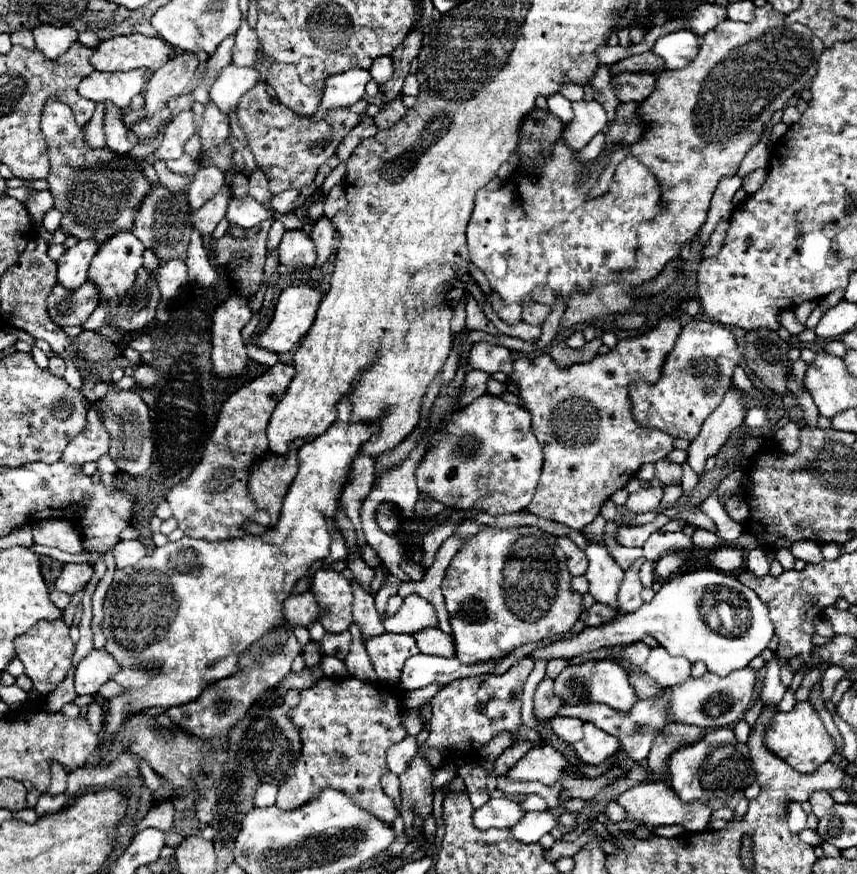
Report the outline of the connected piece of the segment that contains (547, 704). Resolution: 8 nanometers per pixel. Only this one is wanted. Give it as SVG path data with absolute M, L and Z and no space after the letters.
M543 679L535 689L535 717L539 721L549 721L555 717L555 711L561 707L561 699L553 693L553 681Z

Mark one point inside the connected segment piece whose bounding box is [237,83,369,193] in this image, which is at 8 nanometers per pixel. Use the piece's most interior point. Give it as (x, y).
(289, 149)

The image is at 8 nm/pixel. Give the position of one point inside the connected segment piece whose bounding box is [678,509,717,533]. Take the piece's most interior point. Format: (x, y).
(698, 518)

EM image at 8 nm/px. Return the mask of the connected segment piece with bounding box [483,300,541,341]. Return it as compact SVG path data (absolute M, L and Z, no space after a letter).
M487 300L483 301L483 312L501 334L520 338L524 341L535 341L541 334L541 327L530 325L523 321L517 323L517 325L507 325L501 321Z

